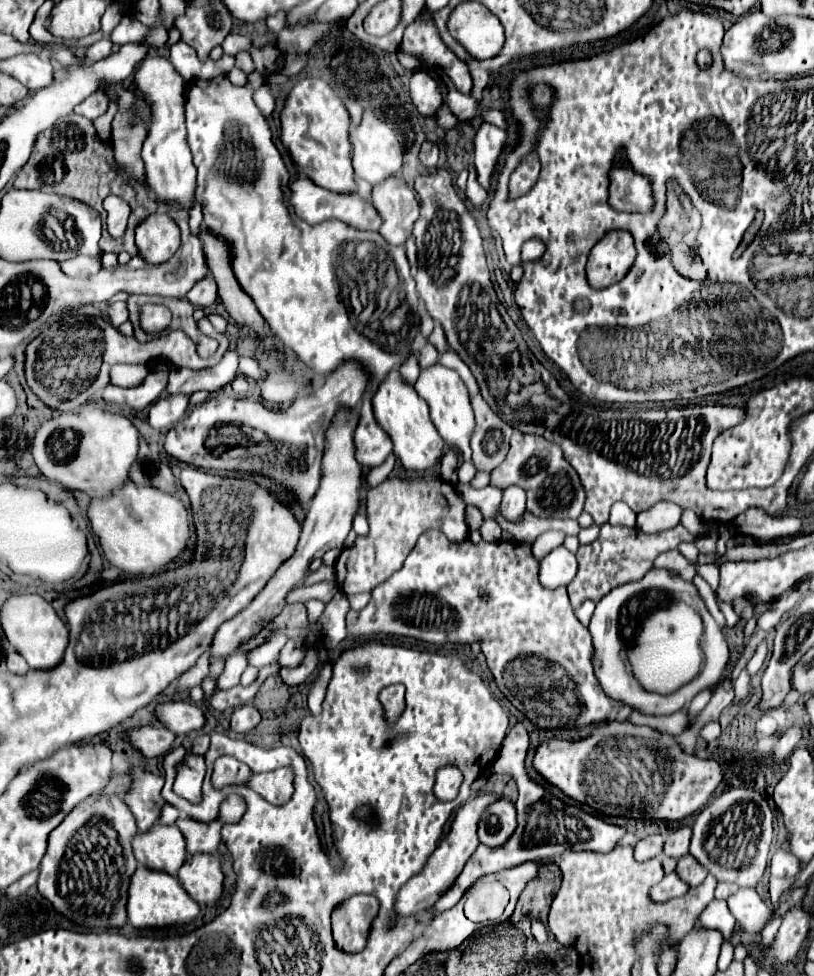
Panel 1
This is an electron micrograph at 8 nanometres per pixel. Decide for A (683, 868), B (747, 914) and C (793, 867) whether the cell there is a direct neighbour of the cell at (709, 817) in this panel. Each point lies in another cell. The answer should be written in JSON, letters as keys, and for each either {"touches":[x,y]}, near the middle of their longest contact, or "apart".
{"A":{"touches":[700,863]},"B":{"touches":[747,887]},"C":{"touches":[769,859]}}

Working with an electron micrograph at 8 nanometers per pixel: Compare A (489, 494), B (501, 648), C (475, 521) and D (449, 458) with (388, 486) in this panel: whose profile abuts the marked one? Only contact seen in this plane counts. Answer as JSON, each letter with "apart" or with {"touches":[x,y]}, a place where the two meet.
{"A":{"touches":[460,495]},"B":{"touches":[414,546]},"C":{"touches":[465,520]},"D":{"touches":[446,481]}}

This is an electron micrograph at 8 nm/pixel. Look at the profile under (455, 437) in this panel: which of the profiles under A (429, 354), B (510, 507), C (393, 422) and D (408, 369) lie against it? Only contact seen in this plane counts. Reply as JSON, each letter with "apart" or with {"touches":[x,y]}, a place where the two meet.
{"A":{"touches":[430,366]},"B":"apart","C":{"touches":[430,416]},"D":{"touches":[417,378]}}

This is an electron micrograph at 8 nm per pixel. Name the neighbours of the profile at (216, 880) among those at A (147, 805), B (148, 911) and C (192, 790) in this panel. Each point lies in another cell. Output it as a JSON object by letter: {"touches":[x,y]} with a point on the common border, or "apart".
{"A":"apart","B":{"touches":[188,892]},"C":"apart"}

